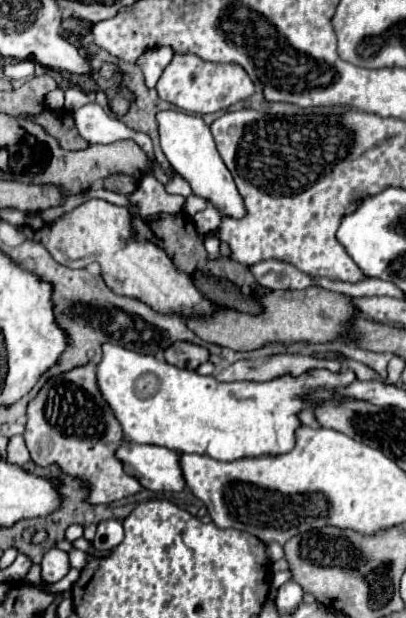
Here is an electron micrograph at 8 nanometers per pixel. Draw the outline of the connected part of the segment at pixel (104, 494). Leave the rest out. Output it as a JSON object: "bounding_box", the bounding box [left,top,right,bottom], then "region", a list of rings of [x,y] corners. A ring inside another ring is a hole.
{"bounding_box":[25,364,143,506],"region":[[[87,364],[81,368],[75,368],[71,372],[65,372],[61,376],[51,378],[37,394],[35,400],[27,406],[27,428],[25,428],[25,444],[31,452],[31,460],[37,466],[51,466],[57,464],[65,474],[69,474],[75,480],[81,480],[85,488],[89,490],[87,502],[91,506],[97,504],[109,504],[127,496],[133,496],[143,490],[143,486],[137,482],[137,478],[125,474],[121,462],[117,462],[117,442],[125,438],[121,424],[117,422],[113,410],[109,410],[109,404],[105,398],[101,398],[101,390],[97,390],[97,366]]]}

